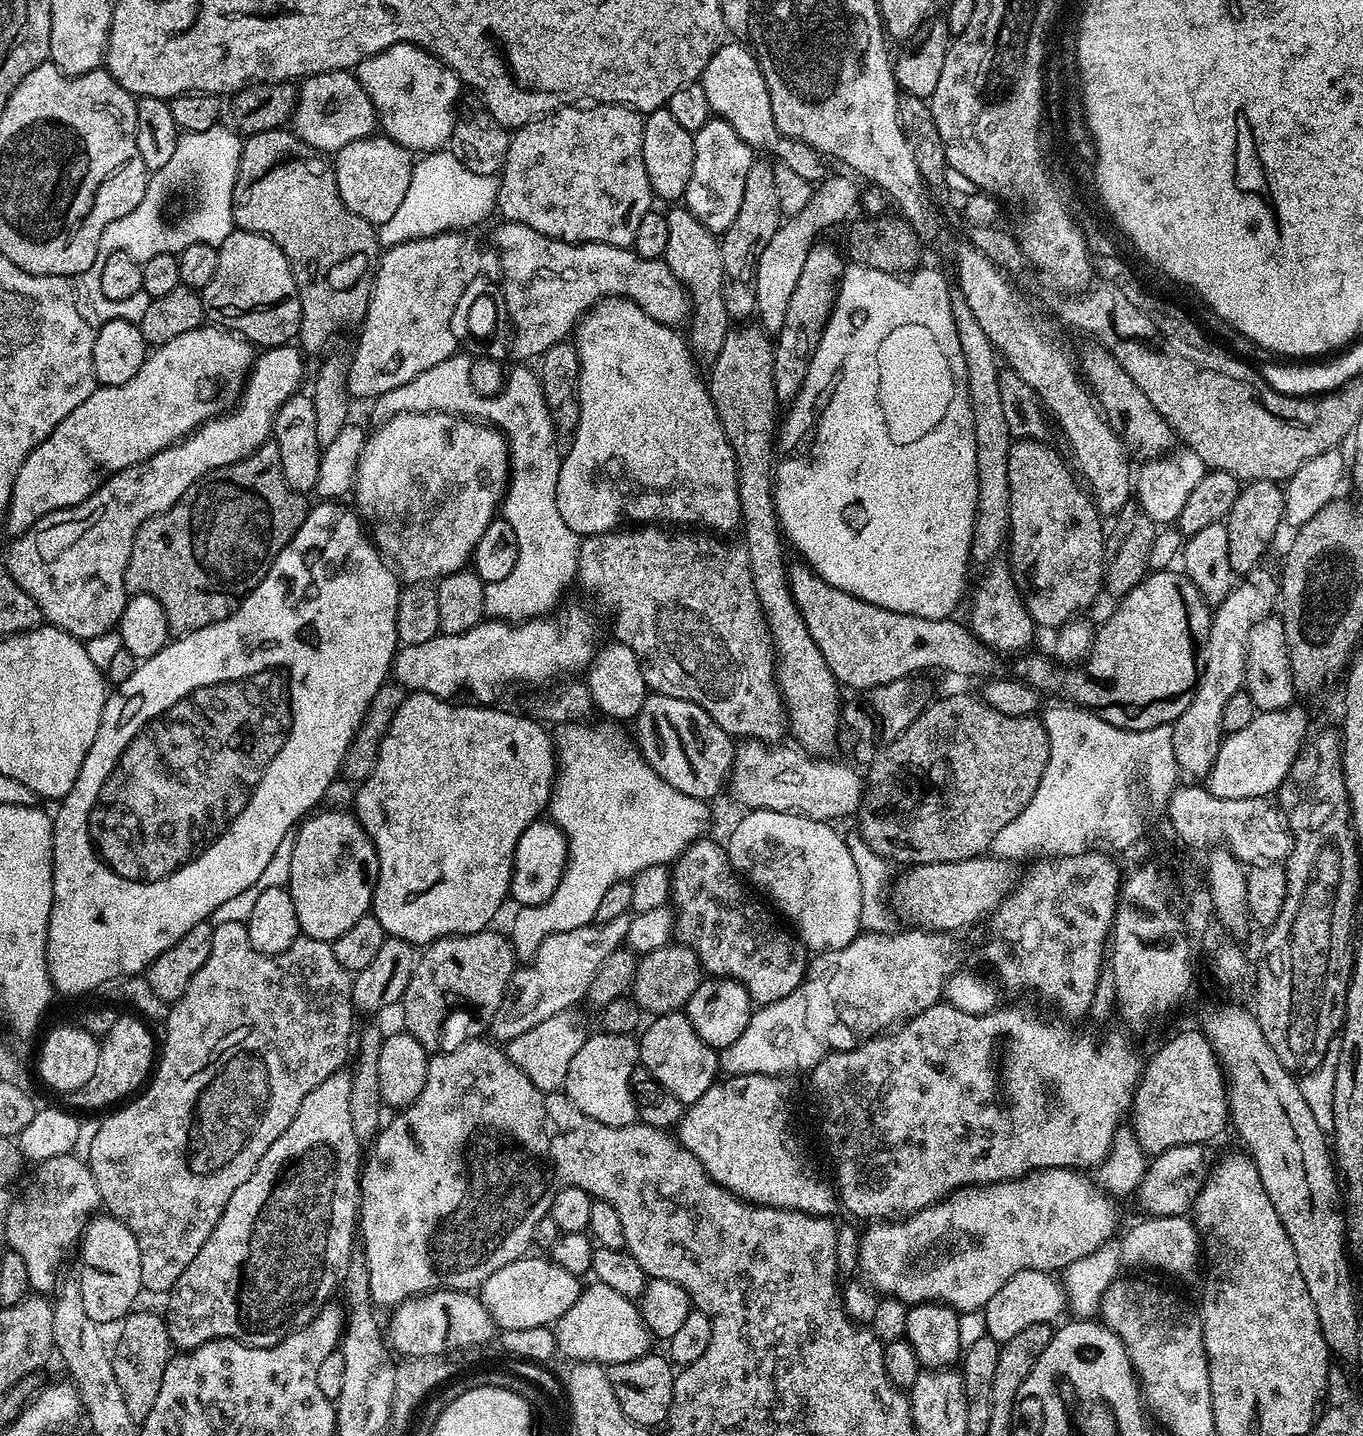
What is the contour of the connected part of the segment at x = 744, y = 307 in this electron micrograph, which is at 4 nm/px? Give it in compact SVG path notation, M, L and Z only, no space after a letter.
M760 158L753 159L750 174L746 174L746 190L742 190L742 206L738 206L734 222L730 222L728 229L719 237L724 271L724 305L729 317L736 322L747 321L756 311L755 274L758 272L759 255L782 223L772 167L771 163Z

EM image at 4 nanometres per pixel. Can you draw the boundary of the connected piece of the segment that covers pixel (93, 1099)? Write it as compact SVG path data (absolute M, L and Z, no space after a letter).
M117 1015L114 1027L100 1040L98 1067L94 1070L94 1078L90 1078L86 1086L67 1093L69 1109L104 1108L103 1110L108 1110L127 1101L129 1097L139 1093L145 1087L154 1068L158 1044L157 1041L156 1044L152 1041L152 1032L147 1028L149 1025L143 1019L132 1016Z

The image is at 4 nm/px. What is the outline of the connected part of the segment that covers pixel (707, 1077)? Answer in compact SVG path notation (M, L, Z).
M683 1011L668 1012L651 1022L653 1024L648 1029L645 1027L638 1036L639 1063L643 1071L684 1105L698 1102L698 1098L702 1098L702 1094L706 1094L718 1079L717 1049L706 1046L706 1042L694 1034L694 1028Z

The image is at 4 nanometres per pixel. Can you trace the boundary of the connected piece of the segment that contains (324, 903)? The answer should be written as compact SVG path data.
M324 810L309 815L295 829L294 850L290 854L290 878L286 885L290 898L294 898L294 910L298 914L301 933L315 940L333 941L338 934L350 930L358 918L369 915L372 895L378 878L378 854L355 815L348 810Z

